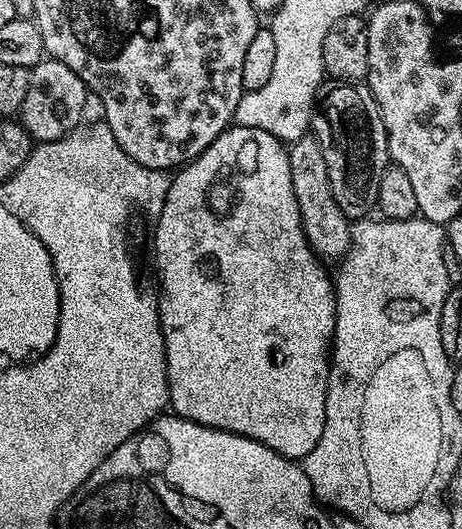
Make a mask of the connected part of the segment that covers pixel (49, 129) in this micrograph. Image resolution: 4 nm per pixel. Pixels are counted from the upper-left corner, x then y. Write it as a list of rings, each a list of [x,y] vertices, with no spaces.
[[[47,57],[30,71],[28,96],[24,96],[20,111],[21,124],[35,143],[60,140],[83,121],[86,98],[88,99],[88,91],[84,80],[80,80],[80,76],[76,76],[68,64]]]

